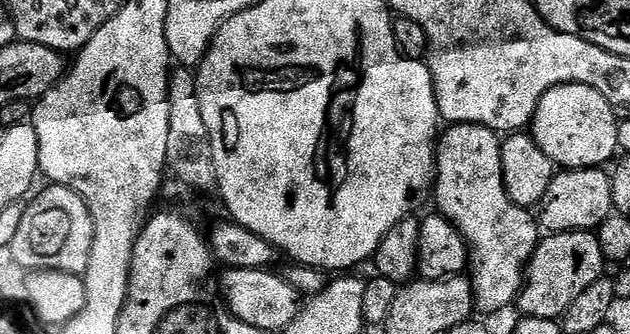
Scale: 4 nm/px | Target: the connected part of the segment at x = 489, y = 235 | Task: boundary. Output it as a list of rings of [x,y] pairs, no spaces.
[[[450,124],[448,128],[440,134],[435,150],[436,212],[465,236],[476,308],[497,313],[521,296],[525,270],[537,249],[539,225],[530,210],[519,208],[507,195],[498,133],[482,125]]]

